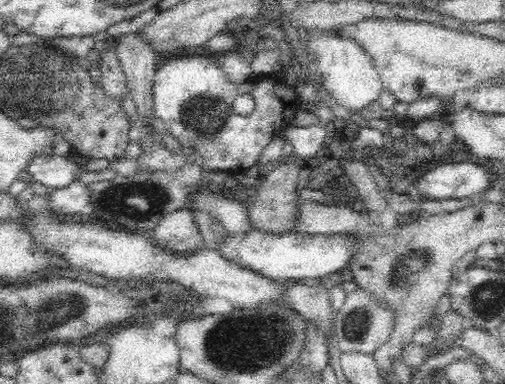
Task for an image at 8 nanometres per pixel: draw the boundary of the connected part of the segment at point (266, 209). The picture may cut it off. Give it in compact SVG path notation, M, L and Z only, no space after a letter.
M295 155L282 156L264 171L258 173L262 187L254 193L254 200L250 201L245 211L247 223L253 228L264 228L267 231L289 232L289 217L293 213L294 204L298 203L295 193L297 176L300 170L300 160Z

